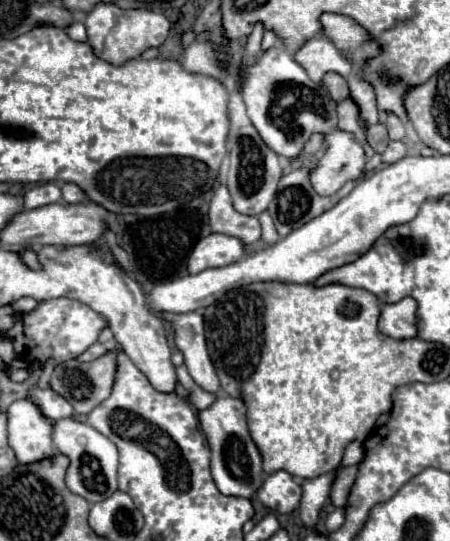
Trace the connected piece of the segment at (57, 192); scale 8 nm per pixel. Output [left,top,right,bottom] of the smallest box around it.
[25,182,61,210]

